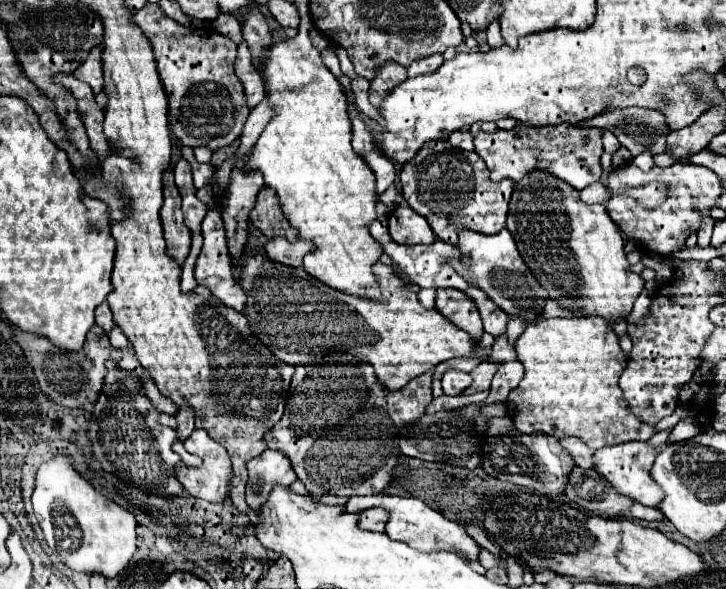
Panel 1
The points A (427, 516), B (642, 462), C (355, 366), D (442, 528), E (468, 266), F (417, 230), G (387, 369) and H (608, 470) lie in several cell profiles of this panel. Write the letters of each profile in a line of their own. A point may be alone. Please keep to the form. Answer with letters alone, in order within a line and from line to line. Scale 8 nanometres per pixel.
A D
B H
C
E
F
G

